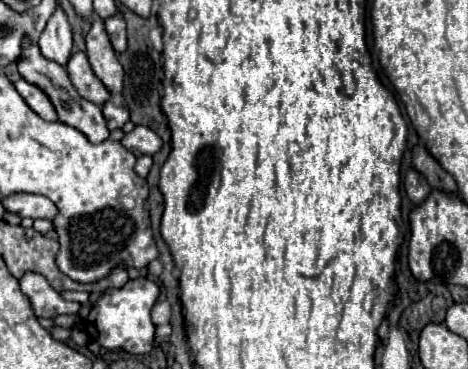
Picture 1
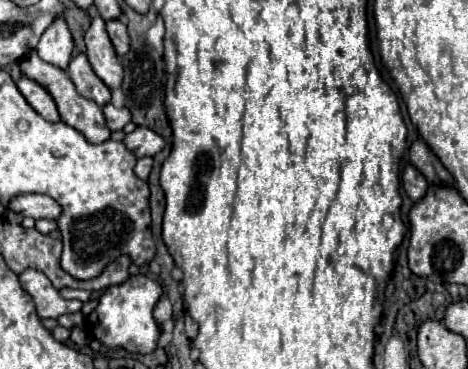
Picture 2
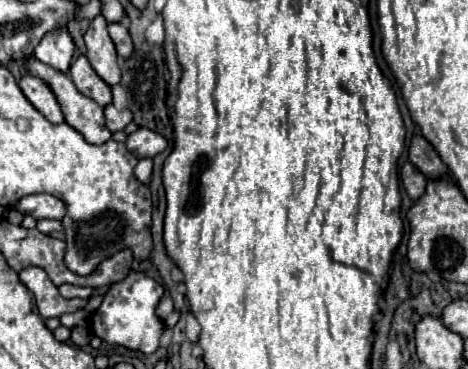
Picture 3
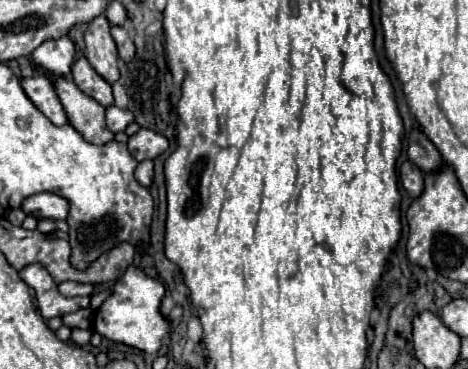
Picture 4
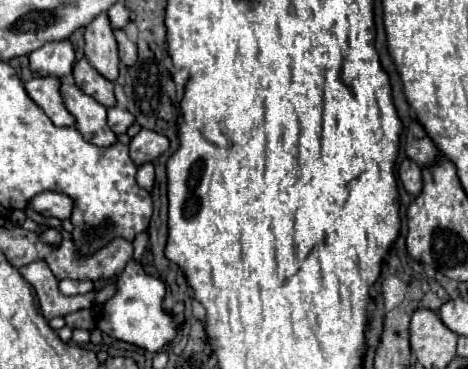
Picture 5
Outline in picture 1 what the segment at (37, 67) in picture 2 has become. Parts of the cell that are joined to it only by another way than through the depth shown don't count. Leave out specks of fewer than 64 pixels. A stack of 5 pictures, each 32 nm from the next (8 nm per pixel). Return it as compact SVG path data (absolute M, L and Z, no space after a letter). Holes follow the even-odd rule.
M24 40L24 52L20 54L20 60L18 60L18 72L26 82L38 86L50 98L50 102L52 102L52 106L54 106L54 110L58 114L58 120L62 124L68 124L68 126L80 130L94 144L104 142L108 138L108 128L106 128L106 120L102 116L100 106L92 104L90 100L84 100L76 92L76 88L72 86L72 82L70 82L70 78L66 74L66 68L56 64L54 60L48 60L44 56L40 56L40 48L32 40Z

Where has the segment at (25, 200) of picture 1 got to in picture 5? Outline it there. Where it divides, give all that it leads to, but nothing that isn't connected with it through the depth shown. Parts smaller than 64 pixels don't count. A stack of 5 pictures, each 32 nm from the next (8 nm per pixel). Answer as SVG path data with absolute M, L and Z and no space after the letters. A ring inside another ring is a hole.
M42 192L28 202L28 208L32 208L34 212L42 214L44 218L58 218L58 220L66 220L72 212L72 206L74 202L58 192Z

